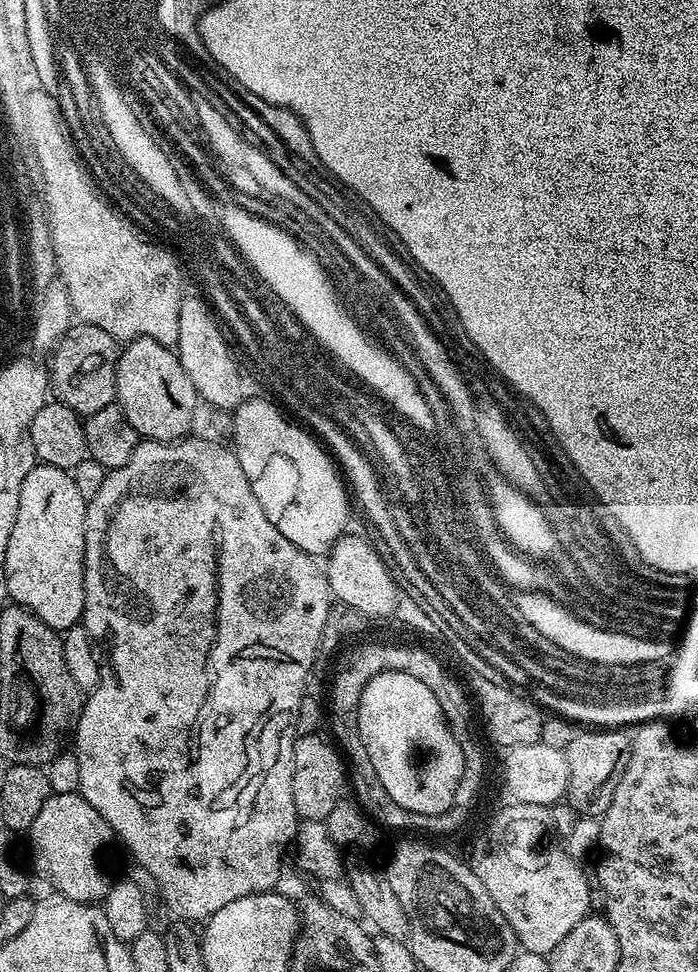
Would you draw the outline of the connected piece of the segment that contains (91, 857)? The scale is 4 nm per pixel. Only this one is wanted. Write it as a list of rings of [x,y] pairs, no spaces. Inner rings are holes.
[[[53,792],[42,802],[38,818],[28,828],[26,839],[32,851],[32,868],[49,884],[53,893],[70,898],[74,902],[96,904],[108,893],[110,880],[100,869],[100,851],[113,839],[112,827],[86,802],[79,792],[58,794]]]

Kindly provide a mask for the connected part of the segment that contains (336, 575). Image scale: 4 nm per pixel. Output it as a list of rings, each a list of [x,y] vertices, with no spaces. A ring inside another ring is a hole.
[[[352,535],[341,536],[326,557],[328,591],[339,603],[352,607],[365,618],[391,617],[398,608],[396,607],[396,596],[398,597],[396,583],[390,578],[379,551],[375,547],[364,548],[363,538]]]

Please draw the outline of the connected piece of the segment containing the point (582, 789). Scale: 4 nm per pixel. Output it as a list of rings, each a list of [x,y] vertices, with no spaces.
[[[577,731],[576,737],[566,749],[570,773],[566,800],[577,814],[581,817],[603,817],[605,810],[610,806],[610,798],[614,798],[614,790],[618,790],[618,782],[622,782],[622,774],[628,765],[631,749],[632,742],[627,731]]]

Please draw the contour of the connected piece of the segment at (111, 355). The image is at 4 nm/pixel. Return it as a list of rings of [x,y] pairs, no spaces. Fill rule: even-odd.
[[[73,323],[60,339],[50,359],[50,392],[59,403],[70,406],[81,418],[86,418],[113,403],[116,398],[116,363],[120,357],[118,341],[102,326]]]

